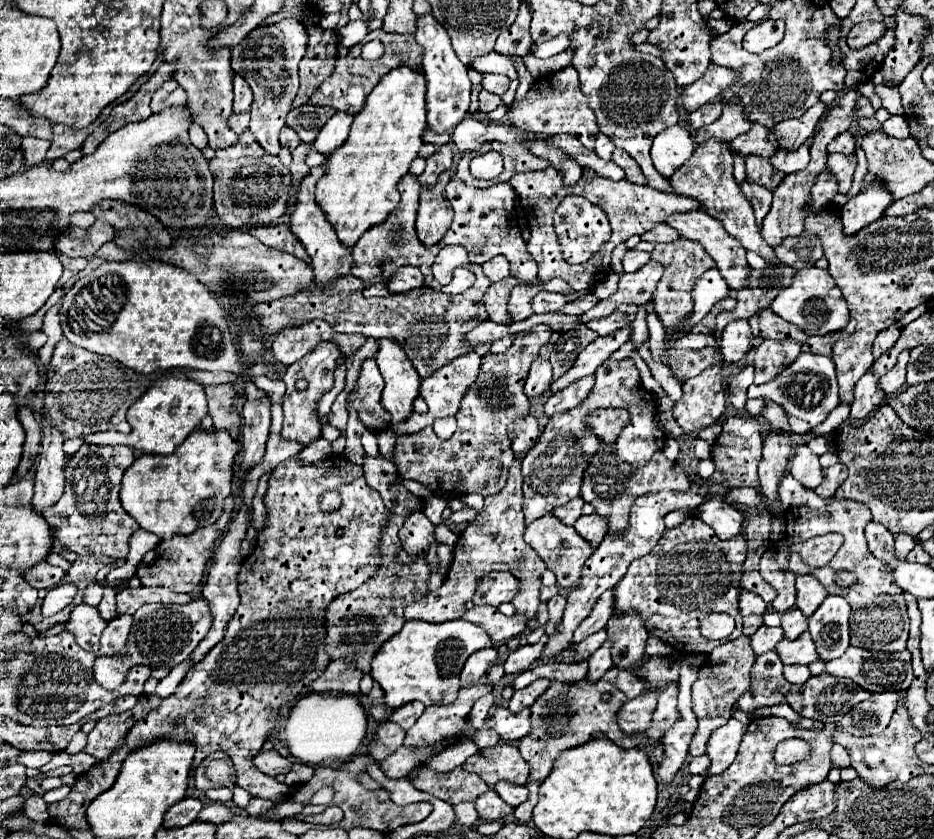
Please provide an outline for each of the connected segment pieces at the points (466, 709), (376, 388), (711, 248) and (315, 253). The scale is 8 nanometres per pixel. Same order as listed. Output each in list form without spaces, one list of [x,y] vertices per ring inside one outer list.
[[[476,684],[476,686],[462,686],[458,698],[448,706],[428,706],[424,714],[416,720],[416,724],[408,730],[404,744],[406,746],[430,746],[444,736],[454,736],[460,732],[460,724],[470,714],[472,704],[492,692],[494,686],[490,684]]]
[[[374,358],[362,362],[362,370],[356,382],[356,392],[350,398],[352,406],[358,410],[360,420],[370,430],[384,430],[388,428],[388,412],[380,406],[380,392],[384,388],[384,380],[376,366]]]
[[[688,212],[688,216],[672,216],[672,220],[668,220],[668,224],[672,228],[676,228],[680,232],[682,238],[690,238],[694,242],[700,242],[704,246],[704,250],[714,258],[716,266],[720,268],[720,272],[724,272],[724,278],[728,280],[730,288],[746,288],[752,268],[746,262],[746,250],[740,246],[740,242],[732,236],[728,236],[728,232],[724,230],[724,226],[720,224],[720,220],[704,214],[704,212]]]
[[[326,156],[324,164],[312,168],[308,172],[308,176],[304,178],[304,182],[300,186],[300,192],[298,192],[296,210],[290,216],[290,230],[298,236],[298,240],[304,244],[306,252],[310,254],[312,268],[314,268],[314,282],[320,284],[320,286],[326,286],[326,284],[334,282],[340,276],[352,274],[352,248],[338,240],[338,236],[334,232],[334,226],[326,220],[326,214],[320,210],[318,202],[314,200],[316,198],[316,182],[324,176],[326,164],[328,164],[328,156]]]

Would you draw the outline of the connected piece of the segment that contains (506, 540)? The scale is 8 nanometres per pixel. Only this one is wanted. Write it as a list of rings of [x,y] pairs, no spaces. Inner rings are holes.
[[[514,460],[508,472],[506,486],[486,498],[484,514],[476,516],[476,522],[470,524],[460,536],[454,546],[454,562],[452,568],[444,580],[444,584],[436,592],[428,592],[422,600],[416,604],[410,604],[404,612],[406,620],[424,620],[424,622],[448,622],[454,618],[462,618],[466,612],[464,604],[474,596],[476,578],[486,576],[492,570],[504,570],[512,572],[520,580],[518,594],[514,596],[512,604],[516,608],[516,614],[522,614],[530,620],[536,618],[538,604],[540,604],[540,576],[546,570],[544,560],[536,554],[534,548],[530,548],[524,542],[524,512],[522,512],[522,474],[520,474],[520,460]]]

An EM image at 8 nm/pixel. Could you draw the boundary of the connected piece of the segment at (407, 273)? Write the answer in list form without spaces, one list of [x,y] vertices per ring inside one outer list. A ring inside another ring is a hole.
[[[400,266],[396,268],[396,272],[390,276],[386,284],[390,292],[408,292],[424,284],[424,276],[416,266]]]

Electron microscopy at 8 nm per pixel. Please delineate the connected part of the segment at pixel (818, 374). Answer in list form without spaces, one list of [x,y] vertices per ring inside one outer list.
[[[802,352],[790,366],[786,366],[770,382],[760,384],[760,386],[752,384],[748,388],[748,398],[758,398],[758,396],[780,404],[790,416],[798,416],[798,418],[810,422],[810,426],[818,426],[840,404],[838,384],[836,384],[836,374],[834,374],[834,362],[828,356]]]

